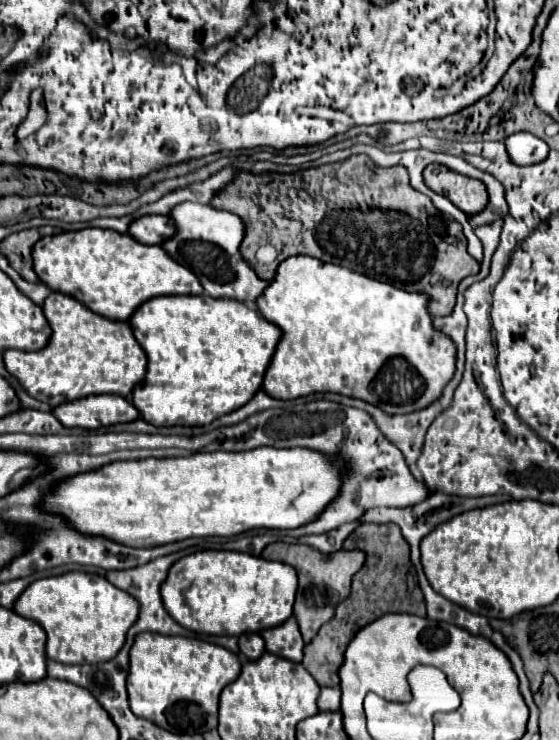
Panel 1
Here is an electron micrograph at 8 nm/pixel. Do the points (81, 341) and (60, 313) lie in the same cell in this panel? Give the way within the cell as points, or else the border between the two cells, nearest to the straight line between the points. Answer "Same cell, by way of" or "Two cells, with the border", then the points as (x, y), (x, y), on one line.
Same cell, by way of (67, 329)

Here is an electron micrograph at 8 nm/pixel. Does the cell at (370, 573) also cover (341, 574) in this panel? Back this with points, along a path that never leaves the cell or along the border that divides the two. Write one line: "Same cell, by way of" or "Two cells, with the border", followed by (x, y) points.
Two cells, with the border (304, 645), (310, 644), (313, 641), (319, 630), (335, 617), (337, 606), (349, 597), (352, 579), (361, 570), (366, 560), (365, 552), (356, 549)

